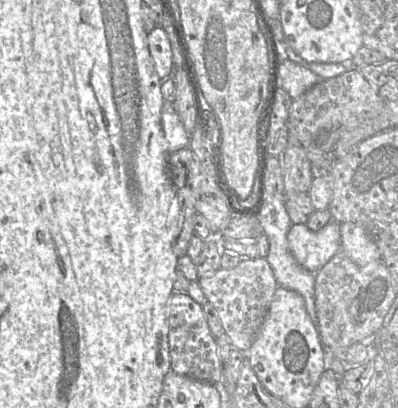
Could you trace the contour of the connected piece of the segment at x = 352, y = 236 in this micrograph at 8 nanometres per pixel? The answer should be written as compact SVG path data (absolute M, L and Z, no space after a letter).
M352 222L340 223L341 251L355 264L366 266L381 261L380 252L366 230Z

